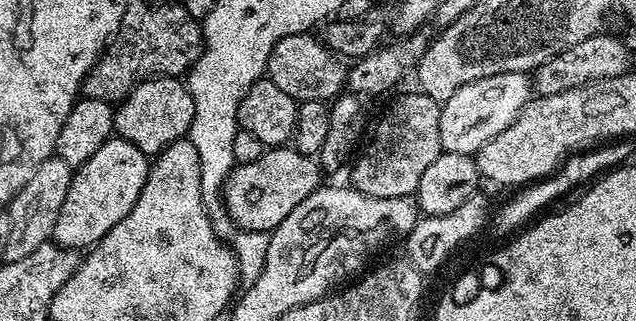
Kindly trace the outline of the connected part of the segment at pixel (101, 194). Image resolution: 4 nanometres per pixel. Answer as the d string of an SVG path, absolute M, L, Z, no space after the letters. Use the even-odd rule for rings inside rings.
M115 135L102 143L102 147L98 147L98 151L94 151L94 155L73 172L70 191L66 191L62 211L58 211L58 223L54 223L51 240L77 251L87 251L98 244L106 231L110 231L114 223L122 223L134 203L138 203L149 168L149 154L138 151L134 143L126 143L126 139Z

